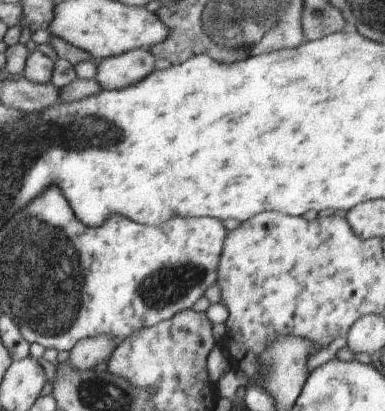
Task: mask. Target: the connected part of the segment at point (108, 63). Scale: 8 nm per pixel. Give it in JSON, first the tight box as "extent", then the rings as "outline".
{"extent":[95,47,155,90],"outline":[[[141,47],[99,60],[95,78],[103,89],[121,90],[141,82],[154,69],[155,56]]]}

